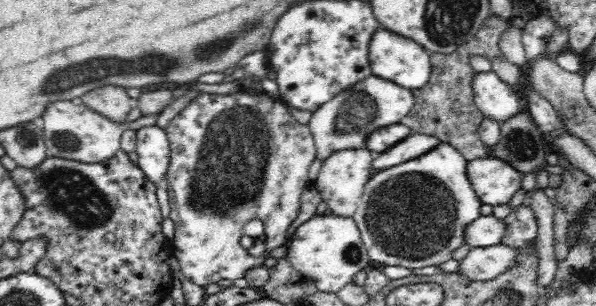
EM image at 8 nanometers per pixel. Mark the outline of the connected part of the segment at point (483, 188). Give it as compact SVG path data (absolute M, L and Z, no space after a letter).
M489 156L467 161L467 178L475 197L485 205L505 205L521 189L524 174L511 164Z

